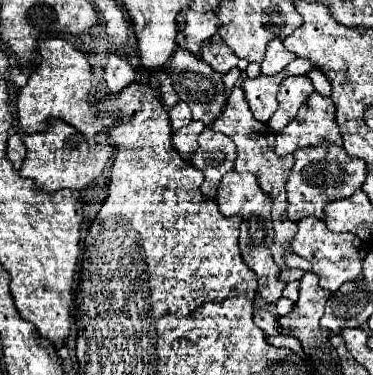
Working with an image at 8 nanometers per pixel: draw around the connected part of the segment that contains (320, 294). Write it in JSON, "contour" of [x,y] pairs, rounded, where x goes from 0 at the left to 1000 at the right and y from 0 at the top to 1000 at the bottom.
{"contour":[[[818,725],[804,747],[802,800],[786,827],[748,848],[748,864],[791,901],[802,901],[812,939],[834,955],[834,933],[823,939],[818,923],[845,928],[877,901],[855,880],[855,848],[866,837],[866,816],[882,800],[882,779],[850,757],[845,725]]]}

